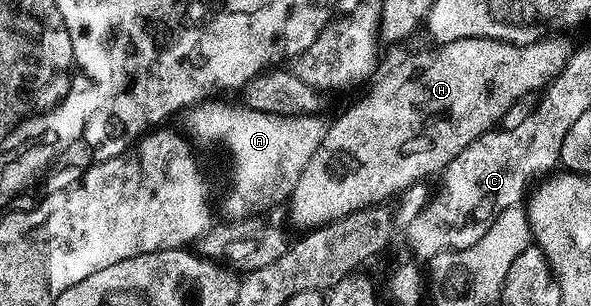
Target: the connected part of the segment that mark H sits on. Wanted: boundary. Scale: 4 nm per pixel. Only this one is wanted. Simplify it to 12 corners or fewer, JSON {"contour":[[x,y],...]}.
{"contour":[[572,45],[429,47],[329,122],[309,231],[441,174]]}

